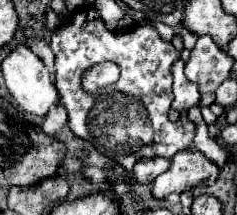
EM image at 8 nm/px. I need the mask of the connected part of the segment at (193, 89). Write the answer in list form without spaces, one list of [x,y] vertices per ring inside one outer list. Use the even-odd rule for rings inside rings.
[[[178,59],[172,69],[173,73],[173,94],[174,99],[171,108],[181,112],[189,110],[191,107],[198,106],[201,100],[201,94],[195,83],[187,80],[184,74],[184,61]]]

